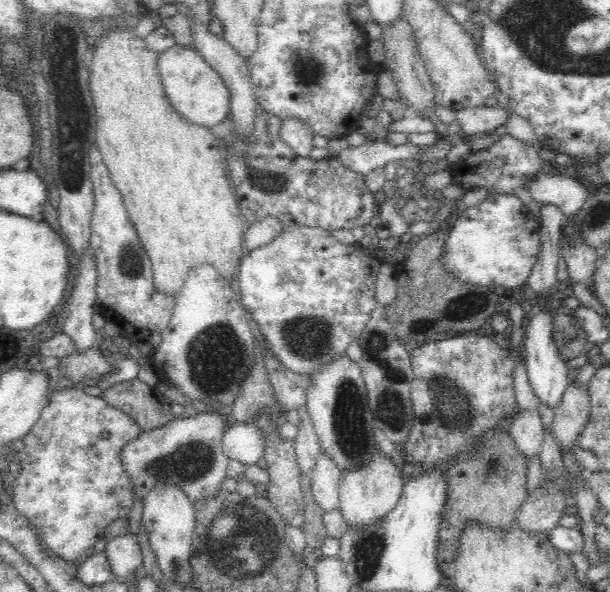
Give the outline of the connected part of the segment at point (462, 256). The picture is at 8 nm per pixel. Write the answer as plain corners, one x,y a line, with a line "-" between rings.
507,193
490,195
483,203
473,205
465,209
459,217
449,220
448,224
450,229
443,245
443,263
455,280
481,287
494,287
498,291
509,293
521,291
537,261
541,240
540,223
535,221
531,209
525,207
519,197

